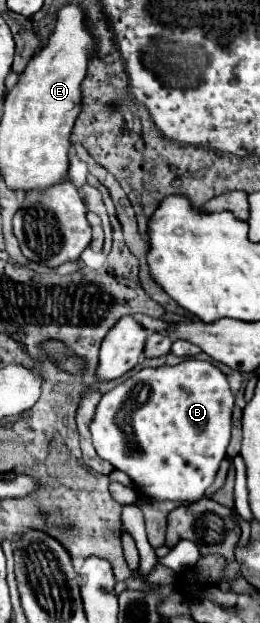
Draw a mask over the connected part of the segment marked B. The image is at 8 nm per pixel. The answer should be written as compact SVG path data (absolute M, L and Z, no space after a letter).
M188 358L176 366L142 368L102 396L90 422L92 442L100 458L108 460L114 468L132 478L136 494L142 494L138 498L158 502L198 502L214 482L220 462L226 456L226 448L230 444L232 408L234 394L228 380L212 362Z

